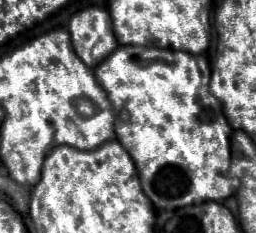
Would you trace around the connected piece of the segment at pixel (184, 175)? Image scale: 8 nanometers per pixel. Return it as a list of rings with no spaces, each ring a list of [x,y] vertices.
[[[120,45],[94,67],[94,75],[112,103],[116,137],[136,161],[142,191],[156,209],[224,201],[236,193],[226,177],[232,127],[209,91],[211,68],[205,56]]]

